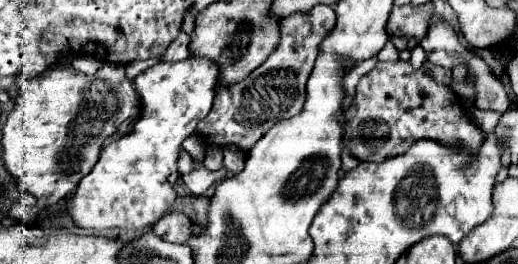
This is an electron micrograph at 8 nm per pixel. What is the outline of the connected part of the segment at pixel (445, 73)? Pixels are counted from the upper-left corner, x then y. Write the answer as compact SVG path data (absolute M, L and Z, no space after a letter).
M428 65L428 69L432 69L432 75L436 77L436 81L440 81L440 83L446 83L446 85L450 85L452 83L452 71L450 69L444 69L444 67L438 67L438 65Z

